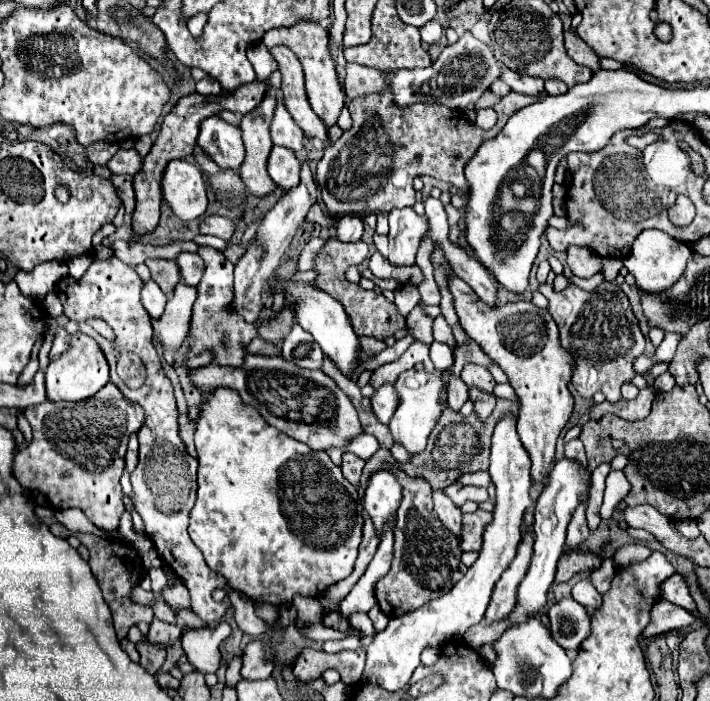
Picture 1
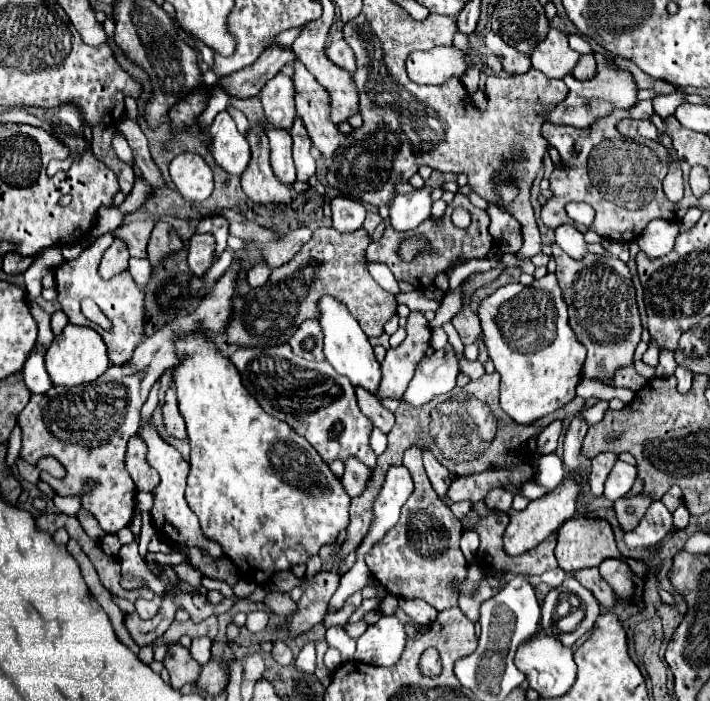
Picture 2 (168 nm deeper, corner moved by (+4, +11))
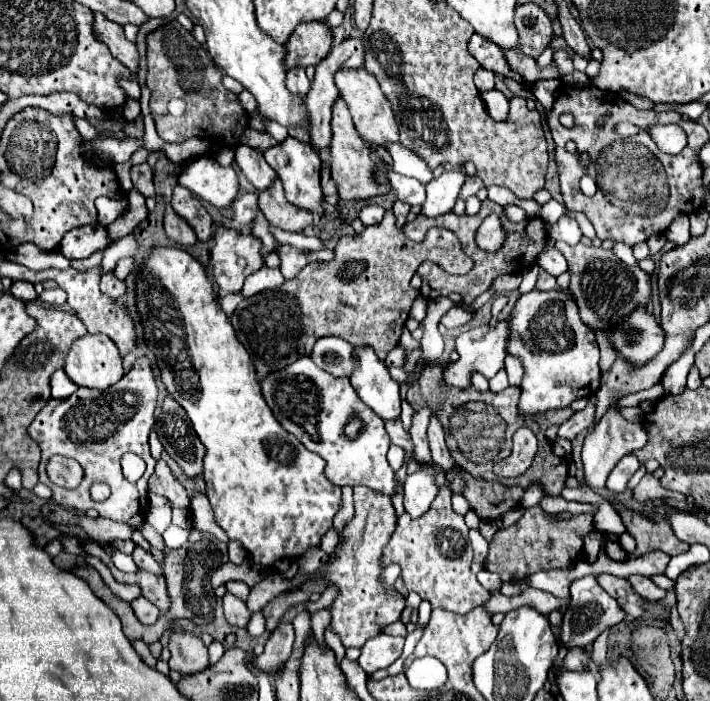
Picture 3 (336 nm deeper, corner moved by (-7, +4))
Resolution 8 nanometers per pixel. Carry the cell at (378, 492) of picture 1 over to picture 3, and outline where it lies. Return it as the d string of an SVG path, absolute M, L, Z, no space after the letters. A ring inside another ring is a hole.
M425 466L425 470L421 472L415 472L411 476L407 476L405 480L405 512L411 516L411 518L419 518L423 516L431 502L435 500L439 488L435 486L433 482L433 474L439 472L437 466Z

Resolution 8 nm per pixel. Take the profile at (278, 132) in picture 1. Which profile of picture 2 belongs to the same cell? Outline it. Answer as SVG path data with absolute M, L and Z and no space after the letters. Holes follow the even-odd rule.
M278 73L260 91L260 101L268 117L268 127L290 129L296 117L294 107L294 83L290 77Z

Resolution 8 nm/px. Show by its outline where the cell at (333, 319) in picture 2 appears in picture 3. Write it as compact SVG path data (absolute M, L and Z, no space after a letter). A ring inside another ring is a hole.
M355 346L355 372L351 386L359 398L383 420L397 420L401 412L399 384L371 346Z

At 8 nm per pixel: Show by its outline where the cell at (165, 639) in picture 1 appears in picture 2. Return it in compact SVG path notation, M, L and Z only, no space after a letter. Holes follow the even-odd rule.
M154 597L152 601L146 601L146 599L136 599L136 601L134 601L134 607L136 607L136 613L140 615L140 619L150 619L150 617L154 617L158 605L160 605L160 599L158 599L158 597Z

